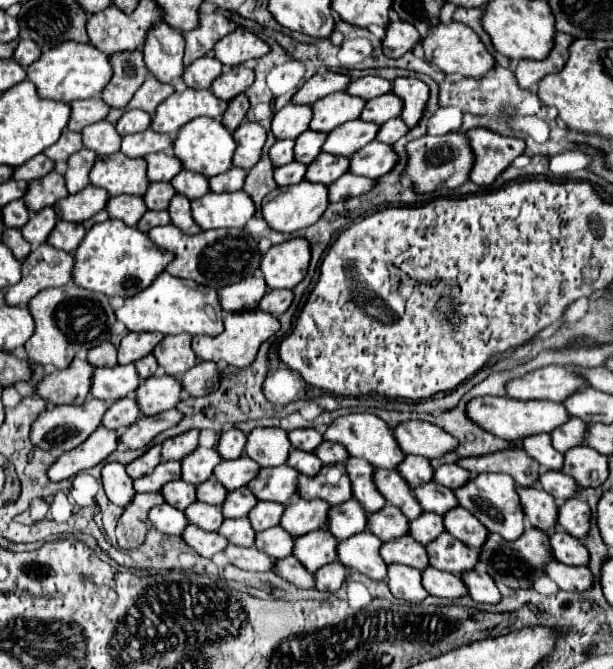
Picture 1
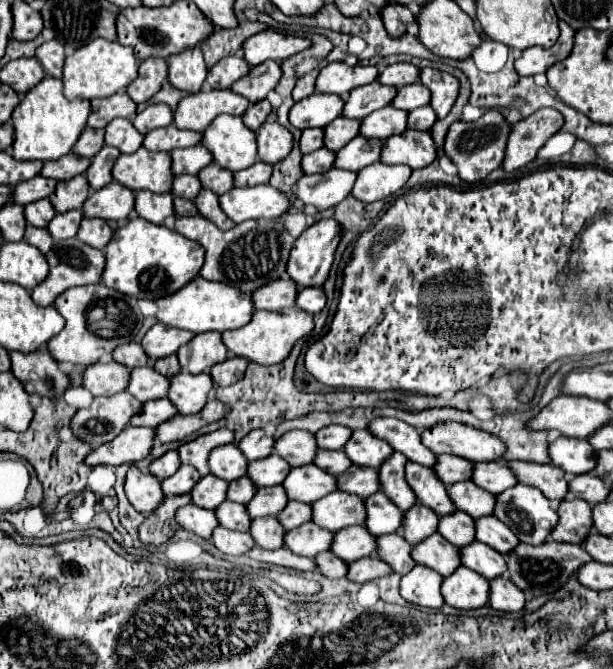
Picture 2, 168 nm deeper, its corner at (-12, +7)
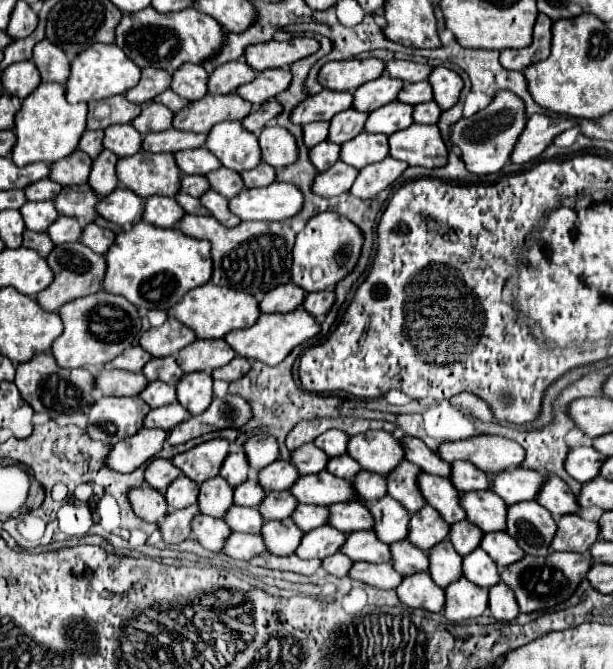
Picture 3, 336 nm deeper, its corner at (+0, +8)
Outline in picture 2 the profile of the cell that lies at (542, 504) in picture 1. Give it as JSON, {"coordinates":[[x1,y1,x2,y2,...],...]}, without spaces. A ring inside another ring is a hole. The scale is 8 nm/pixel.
{"coordinates":[[564,499,558,507,560,521,552,531,552,539,560,543,584,545,592,529,592,507,582,499]]}

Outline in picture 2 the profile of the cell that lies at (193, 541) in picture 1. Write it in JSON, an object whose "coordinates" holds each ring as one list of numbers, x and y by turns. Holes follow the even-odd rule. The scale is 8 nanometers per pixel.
{"coordinates":[[222,525,216,527,214,535,212,535,212,543,226,555,244,555,248,553,252,547,256,547,256,541,252,539,250,533,242,533,242,531,228,531]]}

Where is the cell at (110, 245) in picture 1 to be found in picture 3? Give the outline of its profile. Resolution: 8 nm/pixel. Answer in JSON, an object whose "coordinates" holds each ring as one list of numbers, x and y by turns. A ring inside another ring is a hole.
{"coordinates":[[138,222,130,230,120,232,104,258,108,268,102,288,110,294,124,296,134,306,156,310,168,310,188,290,208,282,212,274,210,244,206,240,196,240,176,228,156,228,146,222]]}

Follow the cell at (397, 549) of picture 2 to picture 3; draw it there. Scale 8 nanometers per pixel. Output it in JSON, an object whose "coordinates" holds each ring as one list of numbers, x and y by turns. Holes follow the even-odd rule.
{"coordinates":[[400,540,390,544,392,566,396,572,408,576,420,570,428,570,428,554,412,546,408,540]]}

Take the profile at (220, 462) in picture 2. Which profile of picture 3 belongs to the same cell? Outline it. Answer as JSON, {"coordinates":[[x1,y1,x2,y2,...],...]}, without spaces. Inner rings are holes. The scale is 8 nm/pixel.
{"coordinates":[[238,452,238,454,228,454,222,462,222,468,220,468,220,476,230,484,230,486,238,486,240,482,244,482,248,478,248,462,246,462,246,456,244,452]]}

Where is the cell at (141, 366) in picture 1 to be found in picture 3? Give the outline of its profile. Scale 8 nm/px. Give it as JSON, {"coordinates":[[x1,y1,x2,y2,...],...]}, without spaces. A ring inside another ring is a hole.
{"coordinates":[[168,356,168,358,152,358,142,374,148,378,148,380,162,380,162,382,168,382,168,384,176,384,180,378,182,378,182,370,180,366,176,364,174,356]]}

